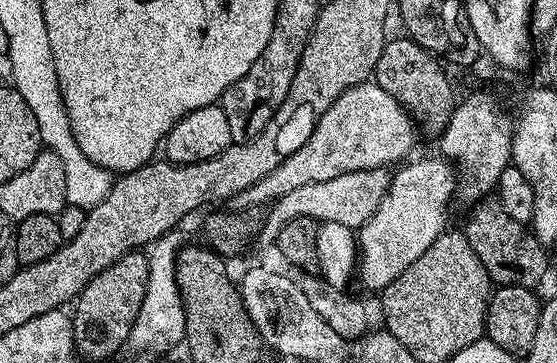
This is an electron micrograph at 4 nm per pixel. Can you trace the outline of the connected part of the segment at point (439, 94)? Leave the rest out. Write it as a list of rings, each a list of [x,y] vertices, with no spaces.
[[[391,38],[387,40],[386,46],[382,49],[380,59],[372,74],[372,80],[375,85],[388,91],[388,95],[392,95],[392,99],[396,99],[396,103],[402,105],[402,108],[420,126],[421,132],[423,129],[426,133],[441,135],[456,106],[454,89],[450,86],[450,77],[442,68],[444,65],[439,58],[410,38]]]

